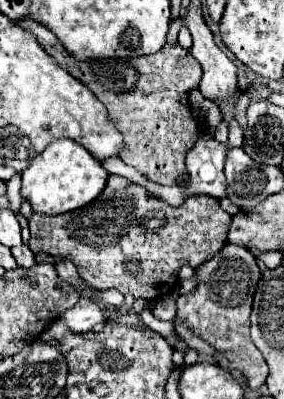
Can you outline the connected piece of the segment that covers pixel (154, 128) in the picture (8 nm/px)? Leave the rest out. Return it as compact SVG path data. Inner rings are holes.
M22 20L18 22L22 28L30 30L38 42L44 46L44 50L56 58L56 62L62 64L64 70L68 70L74 78L82 80L98 98L100 102L106 106L108 114L112 116L112 122L116 124L116 128L124 134L124 156L120 156L126 164L134 166L136 170L140 170L142 174L146 174L152 182L164 184L164 186L174 186L180 184L184 180L188 180L188 170L186 170L186 154L188 150L196 144L196 140L202 134L202 128L194 122L192 112L190 112L190 104L188 104L188 92L192 88L198 86L200 78L202 78L202 68L200 64L196 64L196 60L190 56L190 50L184 50L182 46L164 46L160 52L156 54L148 54L148 56L138 56L138 58L116 58L116 60L86 60L80 62L74 56L68 54L68 50L58 42L58 38L44 28L42 24L34 22L34 20Z

